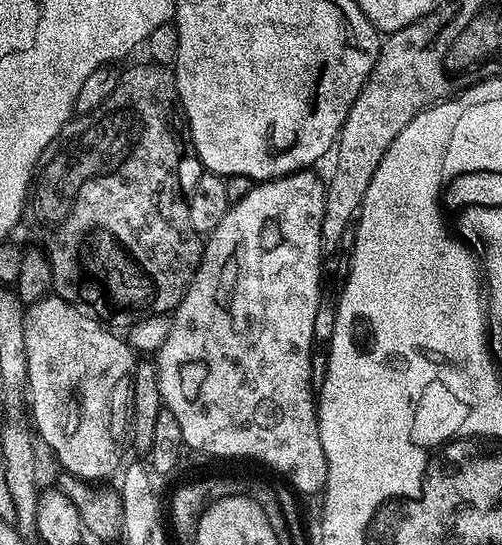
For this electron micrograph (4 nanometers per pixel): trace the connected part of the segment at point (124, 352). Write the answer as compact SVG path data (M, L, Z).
M47 296L41 298L39 302L29 303L25 307L24 322L24 348L27 356L27 380L25 385L30 388L30 404L28 400L28 414L32 419L33 429L37 437L54 453L56 461L62 465L61 469L68 474L74 474L78 478L87 480L106 480L106 477L119 469L120 455L118 455L118 439L121 439L123 432L128 430L128 415L131 411L126 407L126 370L133 374L136 365L135 351L130 349L129 344L123 337L113 334L110 330L102 327L103 323L99 319L83 312L79 307L73 306L71 302L57 296Z

